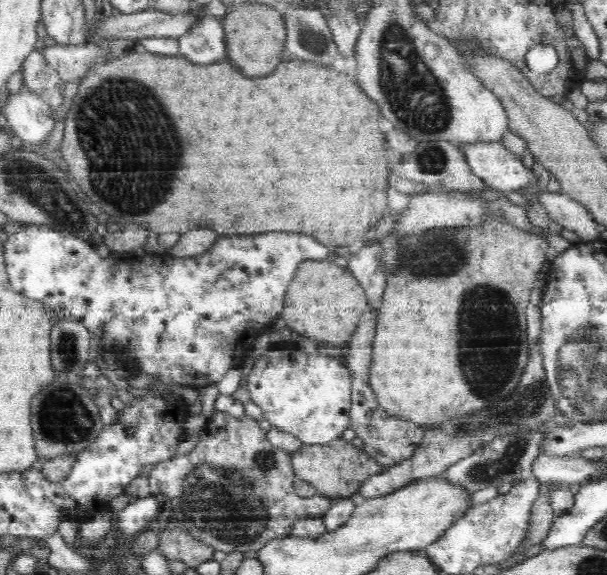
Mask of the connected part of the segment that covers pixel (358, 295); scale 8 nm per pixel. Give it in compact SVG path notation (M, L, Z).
M331 258L321 262L314 260L300 262L295 275L296 277L292 279L292 283L290 283L286 292L285 302L280 315L286 322L286 325L292 331L315 339L316 342L323 341L330 347L341 347L341 345L344 345L354 335L356 325L361 321L360 317L364 317L368 309L368 300L360 282L350 270L338 266Z

